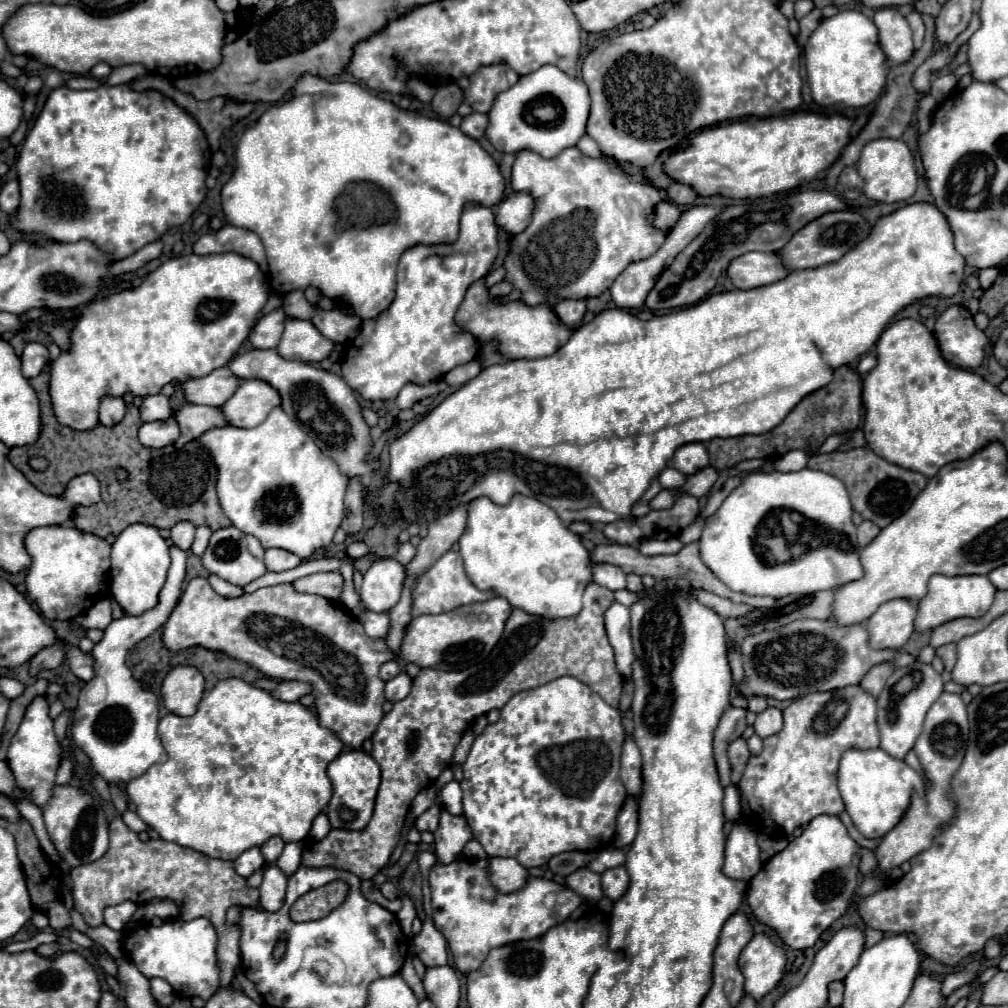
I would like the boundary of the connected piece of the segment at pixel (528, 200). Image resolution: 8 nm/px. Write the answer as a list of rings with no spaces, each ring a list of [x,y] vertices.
[[[512,193],[500,205],[496,205],[494,211],[496,211],[496,223],[504,231],[516,235],[524,231],[532,219],[534,197],[530,193]]]

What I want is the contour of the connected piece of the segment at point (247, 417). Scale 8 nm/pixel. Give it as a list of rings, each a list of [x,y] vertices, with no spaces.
[[[248,379],[242,381],[236,393],[218,409],[232,427],[256,427],[278,405],[280,395],[274,387],[258,379]]]

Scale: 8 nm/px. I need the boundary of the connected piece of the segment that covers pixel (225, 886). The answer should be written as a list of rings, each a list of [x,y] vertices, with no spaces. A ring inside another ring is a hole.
[[[116,817],[110,821],[108,853],[94,863],[74,867],[70,871],[70,877],[74,883],[74,907],[90,927],[102,925],[102,911],[106,909],[106,905],[118,905],[122,901],[146,903],[154,897],[172,899],[180,907],[182,921],[190,921],[196,917],[210,919],[218,931],[218,969],[222,987],[230,987],[236,973],[236,981],[243,992],[257,1004],[264,1004],[263,997],[255,985],[244,975],[242,969],[236,967],[240,963],[238,931],[236,927],[226,925],[226,911],[230,907],[258,905],[258,889],[246,885],[246,879],[234,871],[232,861],[212,859],[204,853],[162,839],[142,841],[138,833],[122,821],[122,817]]]

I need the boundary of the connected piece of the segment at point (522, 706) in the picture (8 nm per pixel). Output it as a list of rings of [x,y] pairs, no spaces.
[[[560,677],[552,683],[546,683],[544,687],[522,691],[520,695],[514,695],[500,711],[500,719],[496,723],[490,723],[474,741],[466,761],[464,761],[464,779],[460,781],[464,791],[464,817],[468,823],[472,823],[472,829],[476,831],[476,839],[484,847],[484,851],[490,857],[512,857],[526,869],[540,867],[550,861],[550,857],[562,853],[562,851],[600,851],[604,849],[614,835],[616,829],[616,815],[626,799],[624,785],[620,781],[620,747],[624,743],[624,727],[620,721],[620,711],[604,703],[600,695],[596,695],[588,685],[580,683],[572,677]]]

